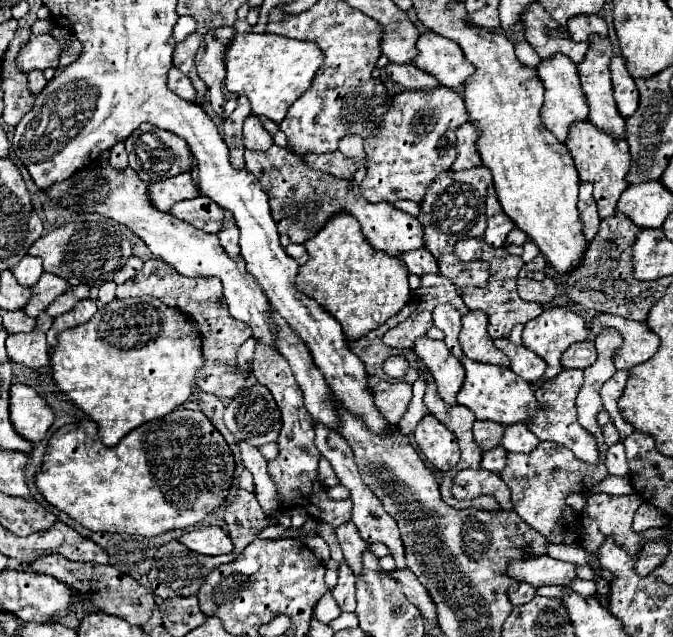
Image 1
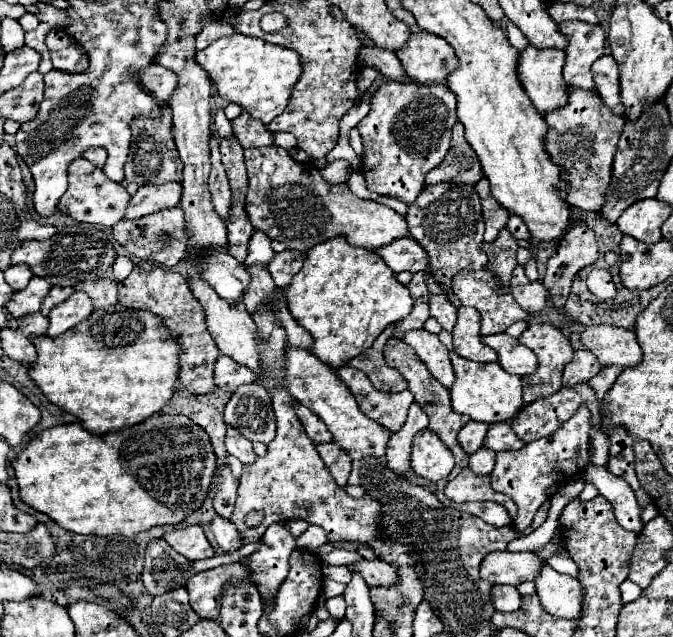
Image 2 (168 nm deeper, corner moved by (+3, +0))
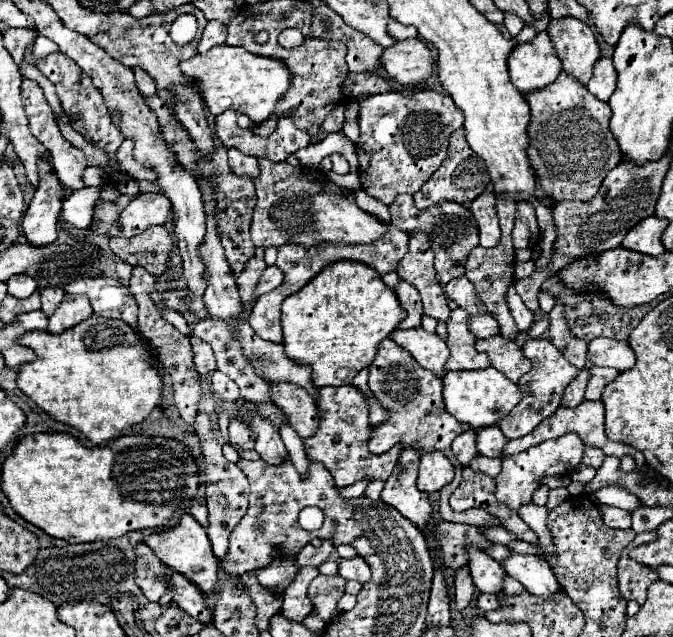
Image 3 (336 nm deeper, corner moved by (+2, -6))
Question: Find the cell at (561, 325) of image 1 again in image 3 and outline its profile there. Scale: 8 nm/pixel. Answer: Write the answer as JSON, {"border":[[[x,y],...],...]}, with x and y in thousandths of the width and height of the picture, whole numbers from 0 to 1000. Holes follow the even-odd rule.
{"border":[[[796,531],[796,534],[785,534],[779,540],[779,559],[790,568],[790,581],[785,587],[779,587],[773,597],[770,597],[770,609],[776,615],[776,628],[770,637],[764,637],[764,644],[749,653],[743,659],[743,675],[749,678],[749,684],[755,691],[764,691],[764,688],[776,688],[782,681],[788,681],[808,656],[820,653],[829,637],[832,637],[832,628],[835,628],[835,615],[838,609],[856,593],[859,581],[856,575],[850,575],[829,549],[826,543],[820,543],[817,534],[808,534],[808,531]]]}

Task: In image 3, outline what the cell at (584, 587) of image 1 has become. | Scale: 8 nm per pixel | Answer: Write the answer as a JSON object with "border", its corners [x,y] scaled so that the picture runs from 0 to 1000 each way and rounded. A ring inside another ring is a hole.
{"border":[[[796,791],[776,794],[776,801],[770,804],[770,810],[799,838],[802,857],[808,857],[820,870],[823,857],[820,857],[820,841],[817,841],[814,826],[811,826],[811,807],[814,807],[814,797],[805,797],[805,794],[796,794]]]}

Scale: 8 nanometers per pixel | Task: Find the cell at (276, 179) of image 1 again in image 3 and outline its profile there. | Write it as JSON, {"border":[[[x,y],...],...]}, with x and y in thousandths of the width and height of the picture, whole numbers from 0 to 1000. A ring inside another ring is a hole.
{"border":[[[386,248],[386,276],[377,283],[383,320],[371,355],[374,380],[389,389],[437,380],[446,386],[473,386],[475,380],[553,383],[577,352],[535,330],[526,317],[526,301],[487,286],[470,264],[431,261],[428,254],[401,254]]]}

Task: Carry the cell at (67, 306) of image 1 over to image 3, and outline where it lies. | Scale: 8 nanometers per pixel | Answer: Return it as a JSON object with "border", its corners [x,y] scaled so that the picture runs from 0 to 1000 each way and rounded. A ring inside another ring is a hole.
{"border":[[[62,452],[59,455],[59,468],[62,468],[62,490],[68,496],[74,496],[86,477],[92,474],[92,468],[98,465],[98,458],[92,452]]]}

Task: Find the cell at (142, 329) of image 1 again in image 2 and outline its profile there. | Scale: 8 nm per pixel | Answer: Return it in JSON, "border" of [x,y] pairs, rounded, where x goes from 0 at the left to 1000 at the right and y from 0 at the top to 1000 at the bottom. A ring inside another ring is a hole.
{"border":[[[171,477],[165,484],[138,487],[129,502],[85,531],[55,527],[49,540],[58,556],[55,568],[43,581],[49,600],[67,615],[73,631],[111,650],[135,681],[177,678],[207,666],[233,650],[260,619],[266,590],[266,537],[227,490],[195,487]]]}

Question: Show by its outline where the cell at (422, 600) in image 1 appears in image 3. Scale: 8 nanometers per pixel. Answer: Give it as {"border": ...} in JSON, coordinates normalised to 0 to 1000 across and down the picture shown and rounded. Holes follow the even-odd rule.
{"border":[[[526,873],[526,876],[502,876],[502,901],[514,911],[532,911],[532,914],[547,914],[550,911],[550,892],[547,885],[535,876],[535,873]]]}

